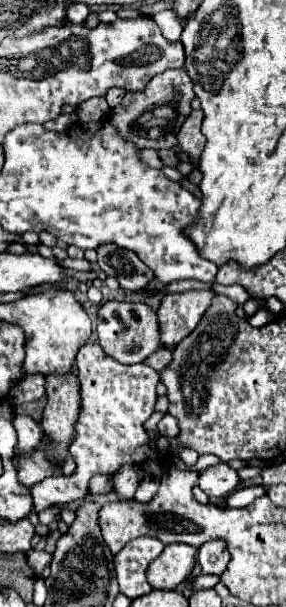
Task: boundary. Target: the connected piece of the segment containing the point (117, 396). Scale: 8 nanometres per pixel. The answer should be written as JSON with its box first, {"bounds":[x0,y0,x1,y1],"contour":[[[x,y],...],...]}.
{"bounds":[30,343,174,511],"contour":[[[88,343],[78,351],[76,367],[82,385],[82,405],[78,421],[74,423],[72,443],[68,447],[70,457],[76,463],[76,471],[70,477],[54,475],[54,479],[44,479],[42,483],[34,485],[30,493],[36,511],[84,499],[92,475],[114,475],[122,465],[146,465],[150,461],[170,467],[174,459],[170,453],[158,449],[156,437],[150,437],[144,427],[154,413],[158,397],[156,385],[160,383],[160,375],[152,367],[144,363],[130,367],[120,365],[108,357],[98,343]]]}

